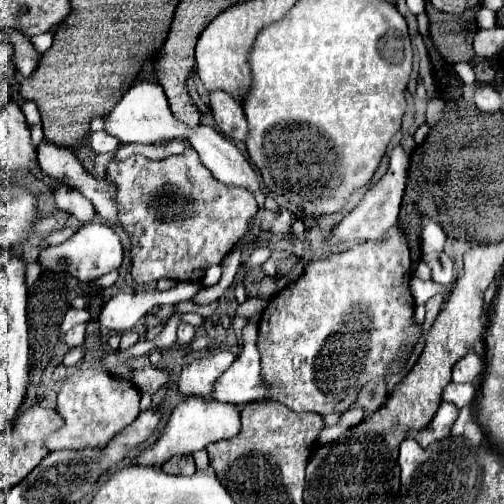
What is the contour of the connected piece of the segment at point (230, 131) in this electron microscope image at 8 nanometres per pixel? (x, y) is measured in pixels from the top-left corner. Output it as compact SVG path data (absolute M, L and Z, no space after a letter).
M214 90L208 94L208 104L210 104L212 114L216 116L216 126L224 136L228 136L232 140L246 138L248 124L246 124L240 102L236 102L228 92Z

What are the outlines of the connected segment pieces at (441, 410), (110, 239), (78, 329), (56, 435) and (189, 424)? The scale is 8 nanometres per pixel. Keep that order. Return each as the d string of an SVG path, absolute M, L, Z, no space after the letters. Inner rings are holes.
M442 402L434 414L434 418L430 420L430 424L422 430L410 430L408 438L414 438L422 448L426 448L428 444L446 438L450 434L450 428L454 424L458 416L458 408L454 408L454 404L446 404Z
M94 220L94 222L86 222L72 238L68 238L64 244L60 246L52 246L48 250L42 250L40 254L40 264L46 270L54 270L60 268L80 280L98 280L100 276L118 270L122 264L124 252L122 252L122 244L116 236L116 232L112 230L110 224Z
M78 324L78 326L74 326L74 328L72 328L70 332L66 332L66 336L64 336L66 344L68 344L70 348L80 346L80 344L84 342L84 332L86 332L86 324Z
M88 368L88 370L74 370L64 380L62 390L58 392L58 414L64 418L64 426L56 432L52 432L44 446L48 452L54 450L84 450L84 448L104 448L120 430L130 426L134 418L138 416L138 404L140 404L140 392L130 382L114 380L106 370ZM60 434L66 434L66 440L60 438Z
M184 398L170 414L168 426L162 430L158 440L150 444L150 448L142 450L136 458L138 466L162 466L172 456L192 454L196 450L206 448L210 442L234 438L240 432L240 412L232 404L224 404L218 400L202 400L202 398Z

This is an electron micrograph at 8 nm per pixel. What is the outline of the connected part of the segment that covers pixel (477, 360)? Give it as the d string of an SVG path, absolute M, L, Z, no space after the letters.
M468 352L462 360L458 360L458 364L454 364L452 380L454 382L474 382L480 378L482 368L484 368L482 358L476 352Z

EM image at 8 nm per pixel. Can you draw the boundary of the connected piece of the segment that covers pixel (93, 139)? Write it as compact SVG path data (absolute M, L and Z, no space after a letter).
M94 132L94 134L90 134L90 138L88 138L88 148L90 148L94 154L116 152L118 146L120 146L120 142L118 142L114 136L106 134L106 132Z

